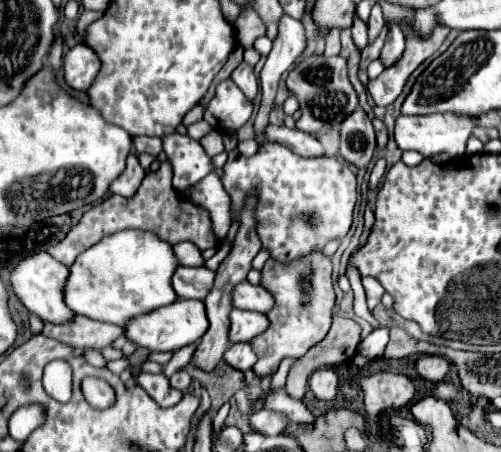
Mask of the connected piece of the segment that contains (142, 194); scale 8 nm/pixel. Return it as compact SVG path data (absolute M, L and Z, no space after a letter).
M163 164L159 168L159 172L147 172L139 190L135 192L135 196L131 198L123 198L123 196L109 196L105 198L101 204L93 206L91 210L87 210L83 214L83 218L79 220L79 224L75 224L67 236L57 242L55 246L51 246L47 252L61 264L71 264L71 260L75 260L75 256L79 252L83 252L85 248L89 248L91 244L97 244L103 236L107 234L115 234L119 230L149 230L149 232L157 232L161 240L169 242L171 246L183 240L189 240L193 244L199 246L199 250L205 248L215 248L215 234L211 232L211 220L207 216L207 212L203 212L203 208L191 204L185 196L179 196L173 186L171 186L171 174L167 170L163 170Z

